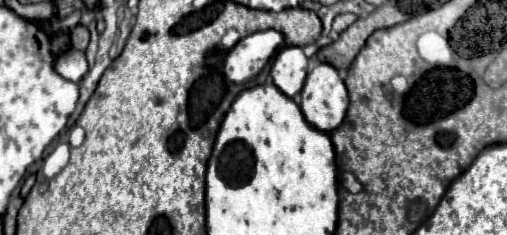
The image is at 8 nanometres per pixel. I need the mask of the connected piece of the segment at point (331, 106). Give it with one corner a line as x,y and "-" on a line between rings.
321,62
309,70
299,106
307,122
323,132
331,132
343,122
349,106
347,88
331,64

